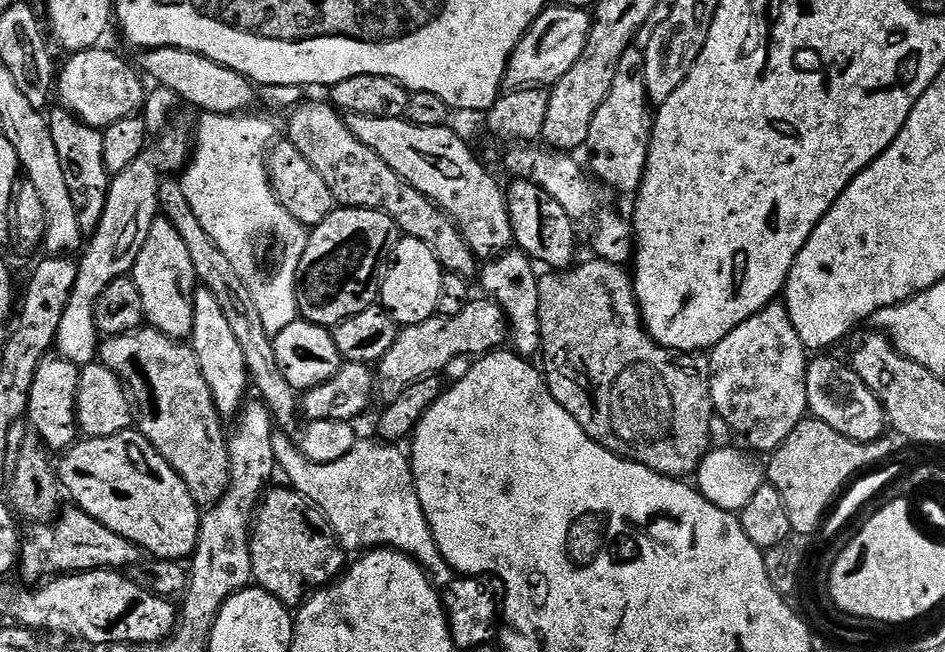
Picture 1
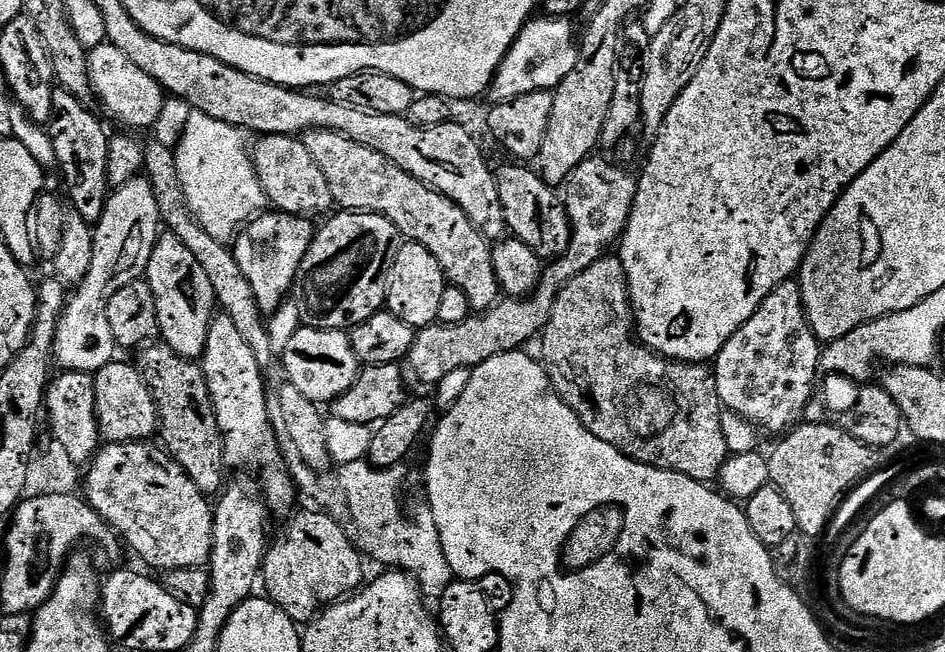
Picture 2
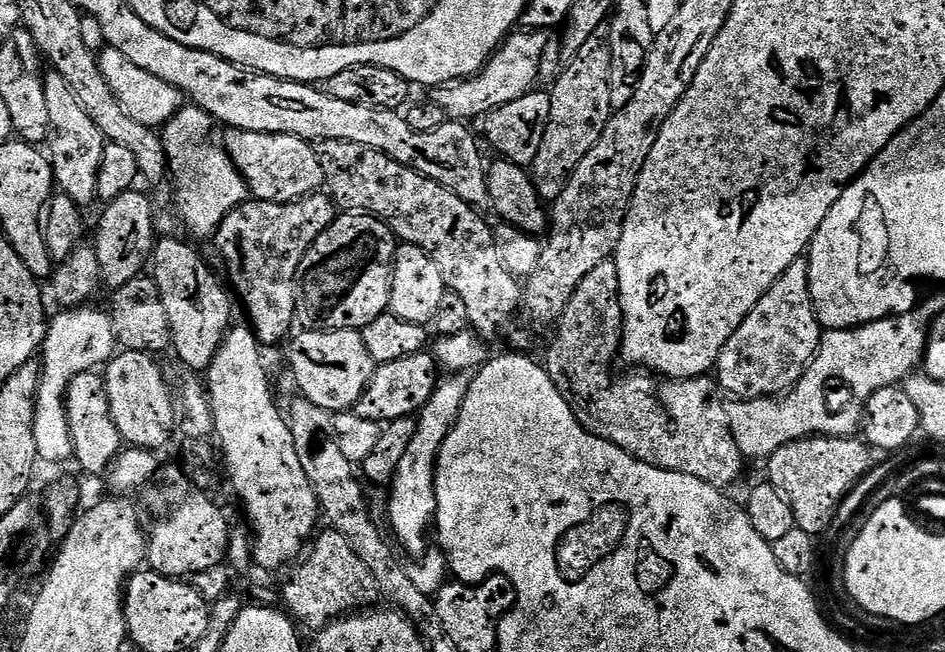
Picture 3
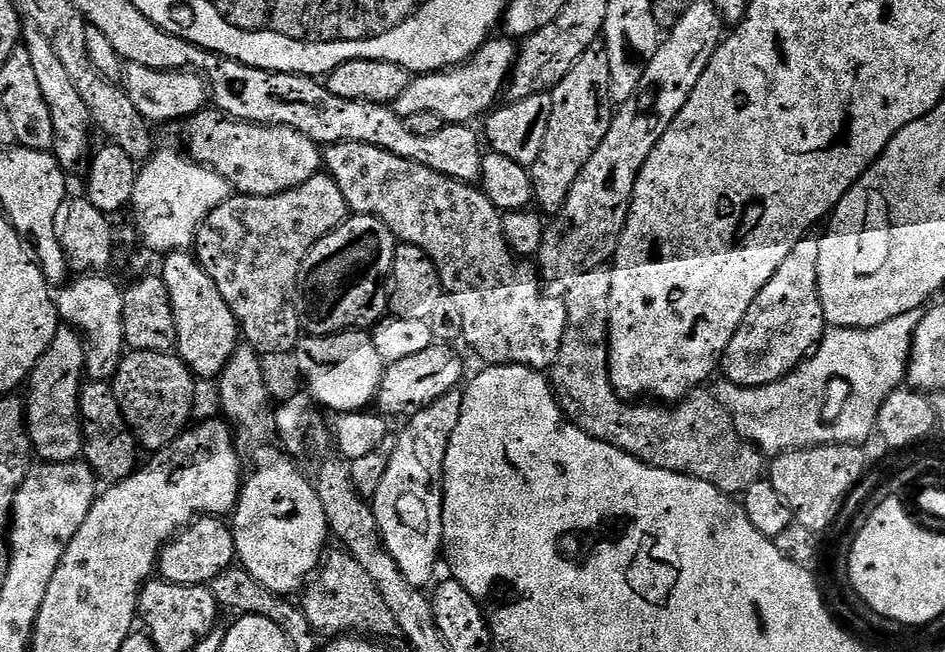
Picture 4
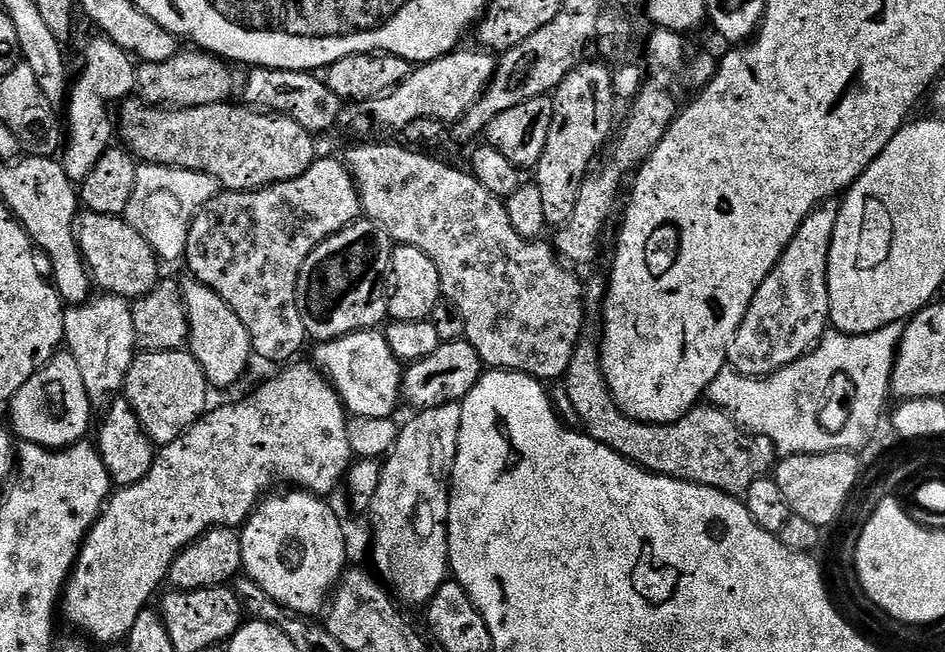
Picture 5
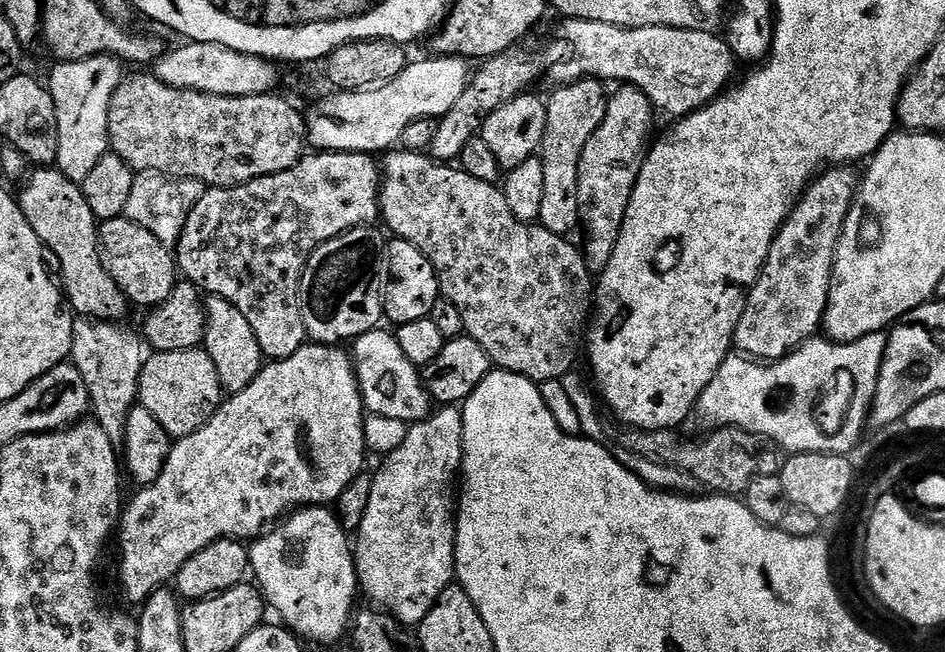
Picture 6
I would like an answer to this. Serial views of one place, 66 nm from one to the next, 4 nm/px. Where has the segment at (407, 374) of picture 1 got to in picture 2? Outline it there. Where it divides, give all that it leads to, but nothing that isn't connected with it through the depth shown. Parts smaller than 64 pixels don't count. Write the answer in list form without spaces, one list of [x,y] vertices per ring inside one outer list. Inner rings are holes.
[[[600,154],[593,155],[591,158],[584,160],[572,171],[571,176],[566,181],[568,193],[562,196],[562,203],[568,213],[568,221],[572,227],[572,240],[568,248],[564,251],[563,256],[556,257],[543,269],[540,277],[540,284],[532,291],[531,296],[527,298],[504,298],[495,306],[486,312],[469,315],[469,320],[460,320],[457,324],[444,324],[437,322],[428,328],[419,329],[416,333],[416,340],[412,348],[408,351],[406,364],[412,367],[412,372],[424,384],[435,386],[446,378],[446,374],[454,374],[454,370],[477,368],[482,362],[490,362],[503,352],[514,352],[525,347],[527,340],[532,340],[543,333],[548,324],[550,314],[554,310],[554,302],[558,294],[564,289],[564,285],[569,284],[575,276],[582,274],[586,266],[598,262],[600,257],[609,251],[608,248],[617,243],[624,234],[624,228],[628,225],[628,219],[632,213],[632,203],[636,197],[637,177],[632,176],[624,168],[619,168],[616,164],[611,164],[608,160],[603,160]]]

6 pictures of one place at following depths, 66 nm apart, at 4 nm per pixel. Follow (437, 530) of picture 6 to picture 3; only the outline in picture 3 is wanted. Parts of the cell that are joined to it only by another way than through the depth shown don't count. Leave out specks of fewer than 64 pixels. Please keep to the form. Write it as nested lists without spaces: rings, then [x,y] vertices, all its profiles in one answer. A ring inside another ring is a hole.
[[[466,372],[445,375],[437,383],[430,402],[426,402],[426,406],[415,417],[414,438],[410,438],[410,446],[406,446],[406,454],[403,455],[402,462],[398,462],[398,470],[390,485],[392,493],[388,496],[388,520],[392,523],[392,532],[396,535],[397,542],[410,555],[416,556],[412,558],[423,557],[430,547],[427,536],[430,536],[436,518],[436,459],[440,453],[440,444],[446,442],[446,434],[450,434],[456,425],[469,383],[470,376]]]

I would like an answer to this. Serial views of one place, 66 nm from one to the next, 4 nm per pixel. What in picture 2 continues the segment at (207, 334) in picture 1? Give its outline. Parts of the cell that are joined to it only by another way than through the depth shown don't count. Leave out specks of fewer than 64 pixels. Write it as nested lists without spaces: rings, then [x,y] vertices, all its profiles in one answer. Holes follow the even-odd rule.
[[[223,314],[217,315],[213,319],[212,325],[210,326],[210,334],[206,338],[206,350],[202,357],[202,367],[204,370],[204,377],[208,383],[208,397],[212,399],[212,405],[214,406],[214,414],[218,418],[218,426],[220,427],[220,432],[224,436],[224,463],[229,469],[232,468],[261,468],[260,472],[260,482],[258,481],[259,487],[262,489],[262,499],[266,505],[267,511],[272,512],[288,512],[293,511],[292,503],[295,502],[296,496],[298,497],[298,489],[296,487],[295,480],[292,479],[291,471],[280,461],[280,448],[276,445],[276,432],[272,429],[272,424],[268,421],[268,400],[270,404],[270,396],[264,393],[264,376],[265,373],[260,367],[258,358],[254,358],[254,350],[250,350],[250,346],[244,339],[242,339],[242,334],[238,334],[238,330],[234,327],[234,322],[230,322],[230,318]]]

